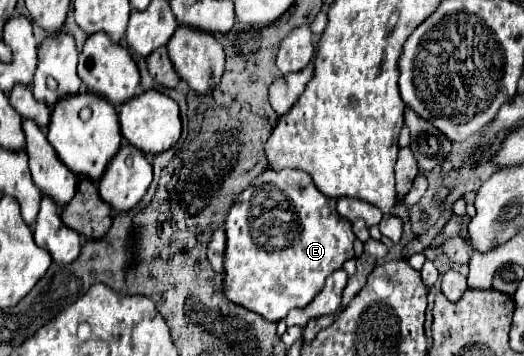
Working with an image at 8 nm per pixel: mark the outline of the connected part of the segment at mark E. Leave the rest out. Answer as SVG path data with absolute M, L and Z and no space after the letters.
M302 170L262 172L232 206L226 236L226 298L270 322L286 318L292 308L308 306L332 270L354 256L352 224L340 218L336 202L324 198Z

